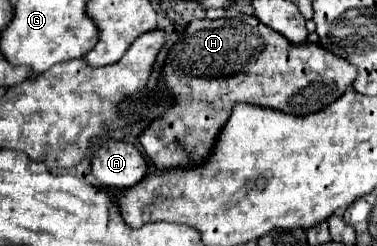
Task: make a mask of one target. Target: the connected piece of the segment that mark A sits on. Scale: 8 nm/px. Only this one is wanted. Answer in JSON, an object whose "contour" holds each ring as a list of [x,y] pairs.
{"contour":[[[103,140],[91,158],[91,172],[101,186],[129,188],[147,174],[147,160],[129,142]]]}

